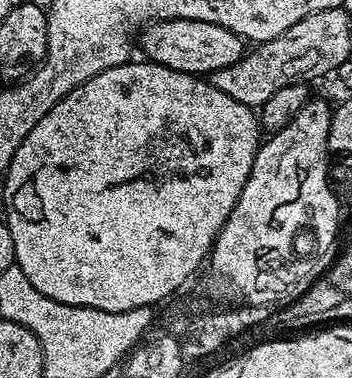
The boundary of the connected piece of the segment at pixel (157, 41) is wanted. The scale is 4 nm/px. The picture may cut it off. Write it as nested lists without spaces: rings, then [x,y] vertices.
[[[165,20],[156,22],[144,29],[141,34],[141,46],[150,61],[158,66],[173,68],[177,72],[185,72],[196,76],[210,76],[217,68],[229,68],[229,64],[242,58],[245,53],[244,39],[239,35],[221,28],[217,24],[209,24],[205,20]]]

